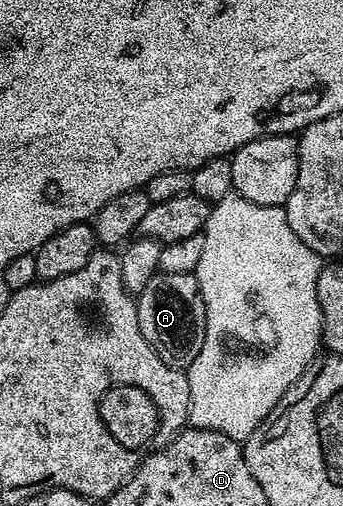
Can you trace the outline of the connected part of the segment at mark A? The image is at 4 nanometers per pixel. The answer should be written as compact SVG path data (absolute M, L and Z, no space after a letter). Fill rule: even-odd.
M159 271L151 278L149 285L138 292L135 308L145 341L149 341L165 365L180 369L193 365L193 357L197 357L197 353L201 353L201 345L205 345L207 328L205 301L194 274Z

